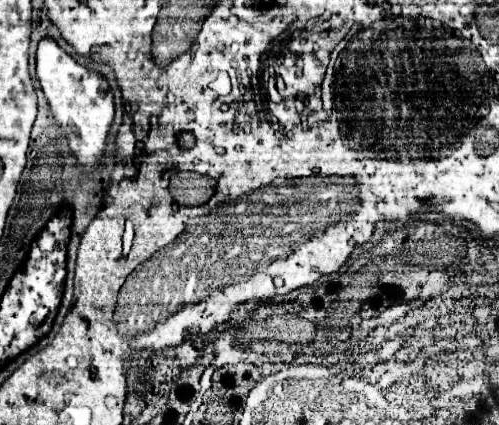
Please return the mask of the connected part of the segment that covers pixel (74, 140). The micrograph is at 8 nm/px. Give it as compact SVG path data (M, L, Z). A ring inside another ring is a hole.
M46 36L38 42L38 80L48 98L52 116L58 120L60 128L68 134L68 148L78 158L84 172L94 172L100 168L100 158L104 154L106 136L114 120L114 94L106 78L86 66L78 64L68 52L64 52L54 38Z

